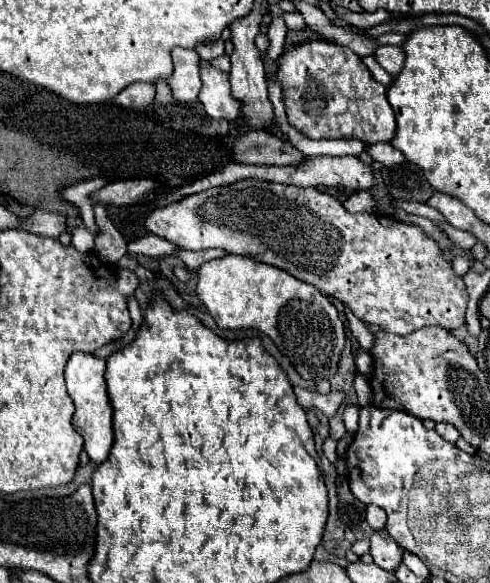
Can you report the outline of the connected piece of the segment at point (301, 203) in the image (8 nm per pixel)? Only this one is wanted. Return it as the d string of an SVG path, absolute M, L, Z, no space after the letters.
M238 180L228 186L210 188L200 194L158 208L146 220L146 228L184 250L224 248L232 254L250 256L292 274L294 278L316 286L322 294L334 296L350 306L356 318L374 324L390 334L406 336L426 326L456 330L466 324L464 312L468 292L464 280L452 272L438 244L418 226L404 224L390 216L348 212L334 196L320 194L316 188L274 184L264 180Z

